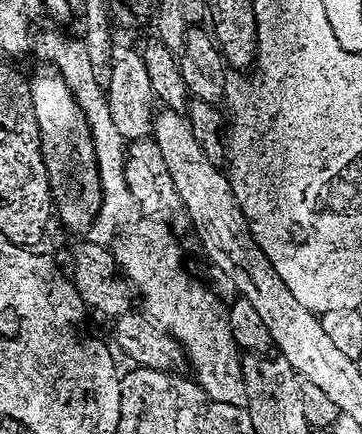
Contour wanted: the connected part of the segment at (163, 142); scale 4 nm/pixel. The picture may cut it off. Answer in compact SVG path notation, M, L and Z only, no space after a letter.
M162 108L154 116L151 138L167 163L168 174L185 207L188 224L201 240L202 251L209 256L210 263L231 281L240 298L249 301L256 310L267 328L270 344L277 347L276 352L292 363L342 362L342 352L324 334L320 318L291 294L286 281L280 279L278 272L271 267L271 259L267 259L259 243L255 243L255 235L251 235L251 227L243 215L239 199L235 199L235 191L226 170L207 159L203 147L199 147L199 142L191 132L188 116L184 112Z

